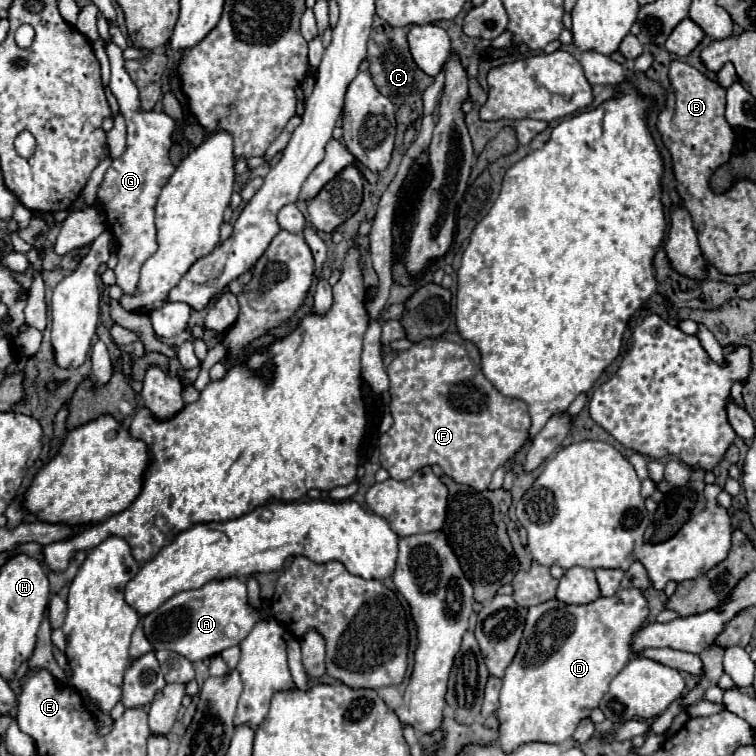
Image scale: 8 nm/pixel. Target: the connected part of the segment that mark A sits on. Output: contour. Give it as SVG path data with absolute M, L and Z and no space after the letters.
M230 577L224 581L210 581L200 589L182 591L160 605L154 613L144 617L144 633L152 643L154 651L170 649L184 655L190 661L204 661L214 655L220 655L226 647L238 645L270 609L262 603L262 609L256 611L248 607L246 583L242 579Z

